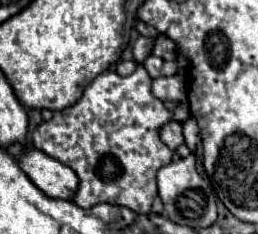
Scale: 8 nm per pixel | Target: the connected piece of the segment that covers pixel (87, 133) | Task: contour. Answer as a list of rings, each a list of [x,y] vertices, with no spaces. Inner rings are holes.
[[[137,66],[137,70],[131,76],[119,76],[117,72],[109,70],[99,74],[85,88],[79,102],[65,110],[53,112],[51,120],[39,124],[31,134],[31,142],[37,150],[75,170],[75,174],[81,180],[73,198],[77,206],[91,208],[93,204],[107,202],[131,208],[135,214],[149,214],[151,204],[157,198],[157,170],[161,166],[167,166],[173,158],[173,150],[169,150],[159,138],[159,128],[167,120],[171,120],[171,112],[163,108],[163,102],[151,94],[151,76],[143,66]]]

